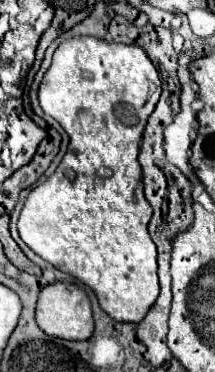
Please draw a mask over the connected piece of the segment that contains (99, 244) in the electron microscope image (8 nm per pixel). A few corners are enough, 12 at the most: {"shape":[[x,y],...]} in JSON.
{"shape":[[73,36],[39,86],[69,134],[21,240],[117,322],[159,296],[139,46]]}

